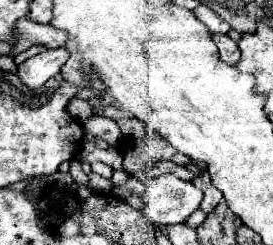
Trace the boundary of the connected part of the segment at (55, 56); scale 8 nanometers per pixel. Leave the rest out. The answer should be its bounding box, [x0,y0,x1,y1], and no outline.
[16,48,70,90]

